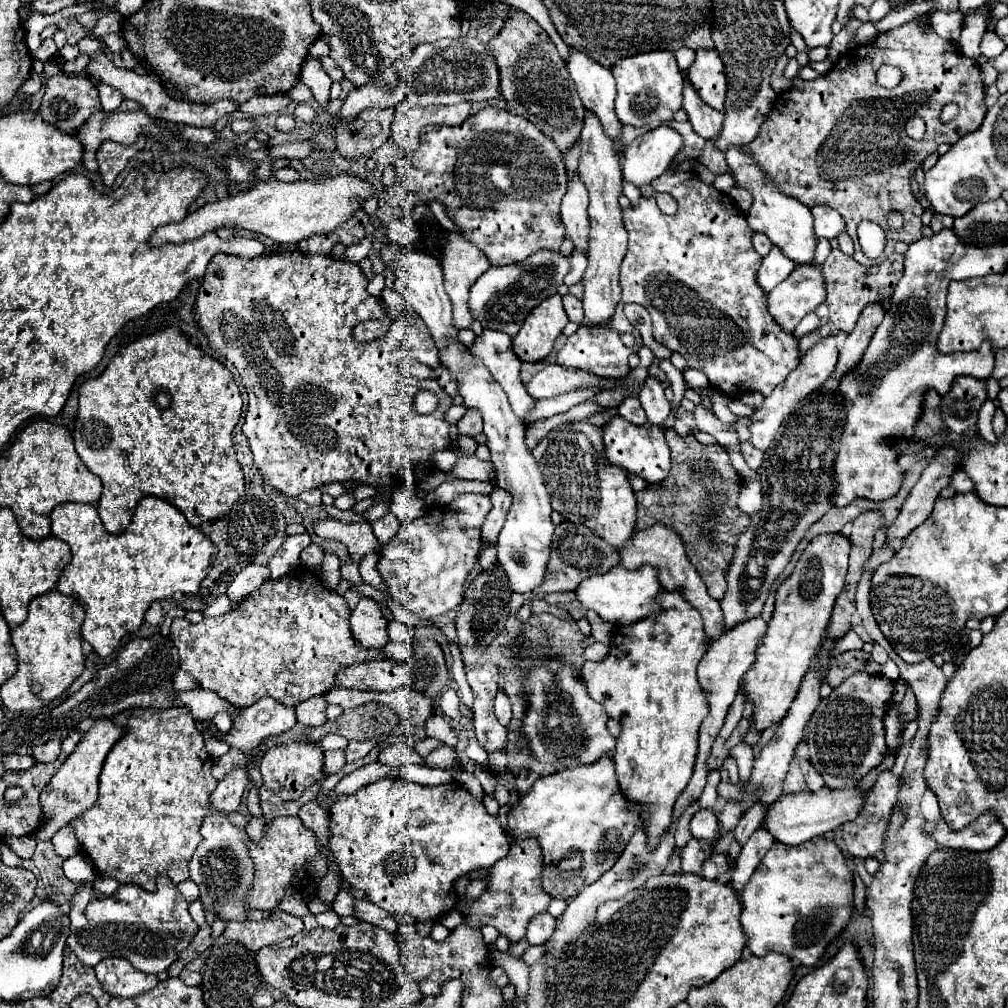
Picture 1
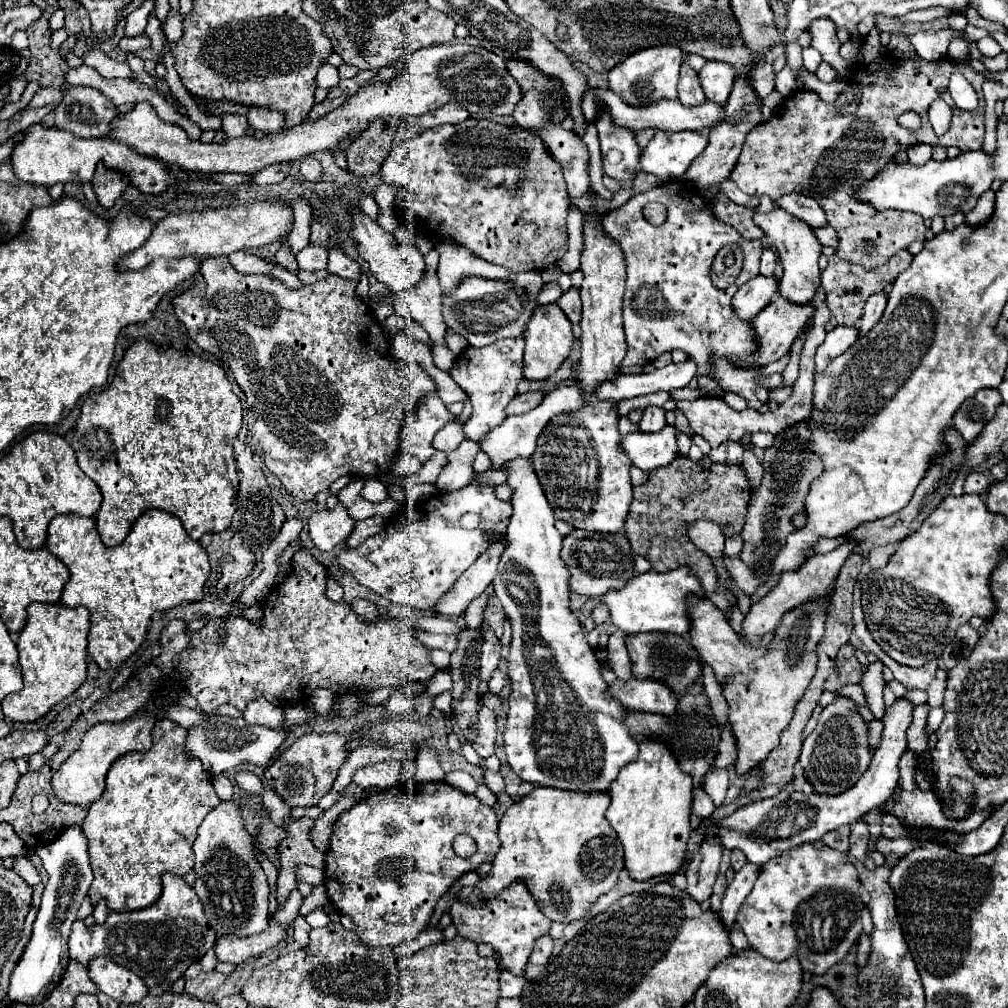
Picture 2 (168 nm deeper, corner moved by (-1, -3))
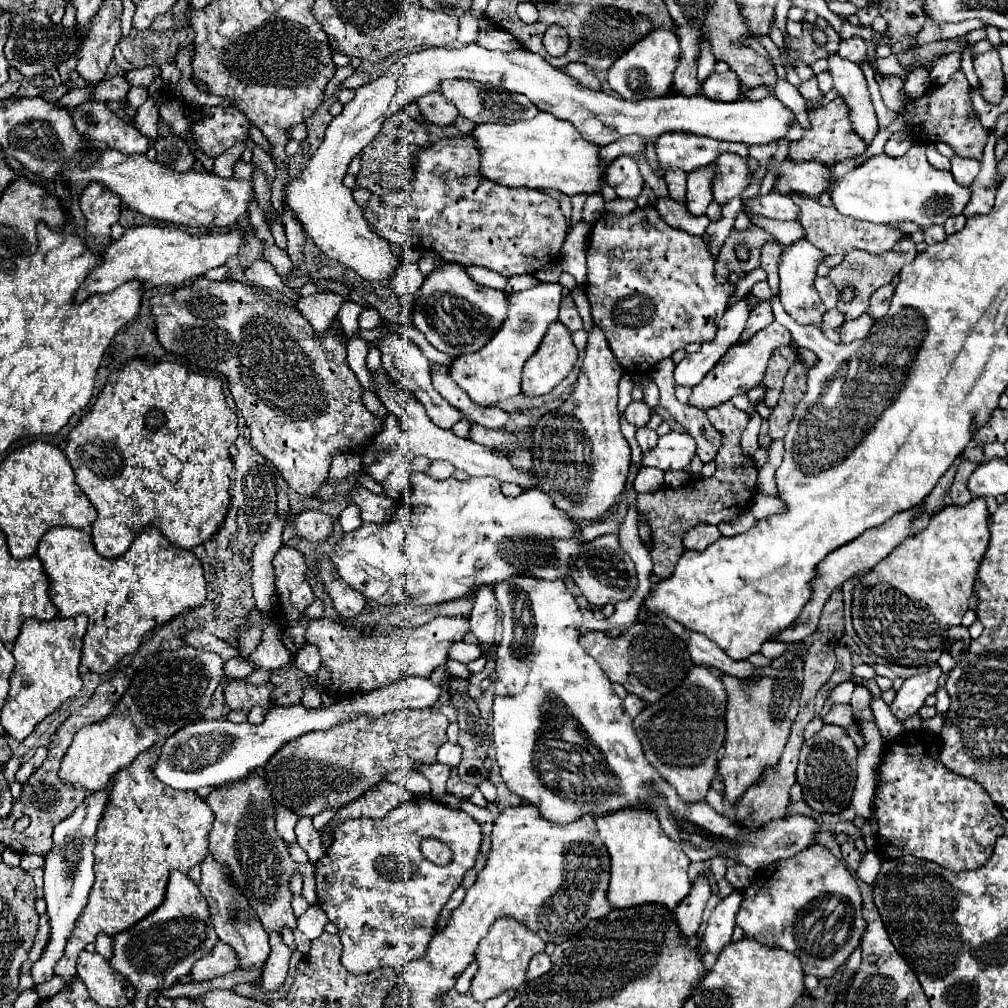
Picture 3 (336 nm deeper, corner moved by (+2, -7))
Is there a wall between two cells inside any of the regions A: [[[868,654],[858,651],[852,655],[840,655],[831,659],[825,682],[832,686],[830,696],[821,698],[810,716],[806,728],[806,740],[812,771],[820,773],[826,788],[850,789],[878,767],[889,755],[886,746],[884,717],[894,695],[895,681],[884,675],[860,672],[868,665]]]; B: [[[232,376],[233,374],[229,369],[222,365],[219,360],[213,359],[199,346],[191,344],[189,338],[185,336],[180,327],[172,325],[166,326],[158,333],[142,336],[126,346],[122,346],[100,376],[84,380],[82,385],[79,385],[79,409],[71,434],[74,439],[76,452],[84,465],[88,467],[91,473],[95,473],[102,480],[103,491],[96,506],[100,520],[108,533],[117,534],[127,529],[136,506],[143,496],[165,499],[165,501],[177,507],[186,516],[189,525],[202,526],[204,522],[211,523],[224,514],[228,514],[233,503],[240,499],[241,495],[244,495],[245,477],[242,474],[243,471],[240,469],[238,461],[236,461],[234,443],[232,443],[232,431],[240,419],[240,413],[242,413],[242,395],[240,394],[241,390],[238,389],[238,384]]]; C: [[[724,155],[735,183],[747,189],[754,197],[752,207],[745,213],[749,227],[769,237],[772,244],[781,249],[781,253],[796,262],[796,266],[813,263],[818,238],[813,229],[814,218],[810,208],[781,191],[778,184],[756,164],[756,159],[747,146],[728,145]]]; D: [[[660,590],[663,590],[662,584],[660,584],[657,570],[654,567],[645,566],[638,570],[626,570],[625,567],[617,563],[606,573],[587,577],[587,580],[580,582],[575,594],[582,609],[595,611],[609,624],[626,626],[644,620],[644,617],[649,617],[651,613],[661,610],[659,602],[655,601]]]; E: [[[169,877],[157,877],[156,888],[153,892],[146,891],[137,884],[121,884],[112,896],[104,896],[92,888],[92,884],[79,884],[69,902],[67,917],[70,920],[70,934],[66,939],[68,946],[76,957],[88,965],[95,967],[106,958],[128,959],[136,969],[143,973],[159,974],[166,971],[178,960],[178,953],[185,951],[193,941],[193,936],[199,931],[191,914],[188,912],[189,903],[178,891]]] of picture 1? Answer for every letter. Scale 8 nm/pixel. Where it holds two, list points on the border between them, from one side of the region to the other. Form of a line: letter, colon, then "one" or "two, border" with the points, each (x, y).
A: two, border (859, 672), (854, 671), (833, 688)
B: one
C: one
D: one
E: one

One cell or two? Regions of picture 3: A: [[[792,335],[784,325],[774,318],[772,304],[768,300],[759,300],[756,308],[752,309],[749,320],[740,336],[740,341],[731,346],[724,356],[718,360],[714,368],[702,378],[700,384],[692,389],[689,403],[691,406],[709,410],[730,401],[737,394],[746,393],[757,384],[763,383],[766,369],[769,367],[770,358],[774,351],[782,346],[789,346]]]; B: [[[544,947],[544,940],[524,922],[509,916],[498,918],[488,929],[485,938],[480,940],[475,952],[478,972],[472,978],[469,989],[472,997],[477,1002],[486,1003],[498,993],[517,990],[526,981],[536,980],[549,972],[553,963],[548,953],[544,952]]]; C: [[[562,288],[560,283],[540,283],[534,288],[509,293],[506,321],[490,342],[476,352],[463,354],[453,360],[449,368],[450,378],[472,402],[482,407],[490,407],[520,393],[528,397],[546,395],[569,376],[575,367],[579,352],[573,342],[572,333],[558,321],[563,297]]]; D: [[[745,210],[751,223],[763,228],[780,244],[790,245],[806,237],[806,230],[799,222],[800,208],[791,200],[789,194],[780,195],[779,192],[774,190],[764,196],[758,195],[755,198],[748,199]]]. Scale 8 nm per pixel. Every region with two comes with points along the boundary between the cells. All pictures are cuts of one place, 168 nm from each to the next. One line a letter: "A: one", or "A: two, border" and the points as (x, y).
A: two, border (774, 320), (747, 339), (740, 341)
B: two, border (543, 951), (539, 951), (529, 960), (526, 970), (527, 980)
C: two, border (557, 321), (552, 321), (547, 326), (537, 348), (523, 363), (520, 378), (521, 392)
D: two, border (747, 212), (753, 212), (777, 220), (798, 220)

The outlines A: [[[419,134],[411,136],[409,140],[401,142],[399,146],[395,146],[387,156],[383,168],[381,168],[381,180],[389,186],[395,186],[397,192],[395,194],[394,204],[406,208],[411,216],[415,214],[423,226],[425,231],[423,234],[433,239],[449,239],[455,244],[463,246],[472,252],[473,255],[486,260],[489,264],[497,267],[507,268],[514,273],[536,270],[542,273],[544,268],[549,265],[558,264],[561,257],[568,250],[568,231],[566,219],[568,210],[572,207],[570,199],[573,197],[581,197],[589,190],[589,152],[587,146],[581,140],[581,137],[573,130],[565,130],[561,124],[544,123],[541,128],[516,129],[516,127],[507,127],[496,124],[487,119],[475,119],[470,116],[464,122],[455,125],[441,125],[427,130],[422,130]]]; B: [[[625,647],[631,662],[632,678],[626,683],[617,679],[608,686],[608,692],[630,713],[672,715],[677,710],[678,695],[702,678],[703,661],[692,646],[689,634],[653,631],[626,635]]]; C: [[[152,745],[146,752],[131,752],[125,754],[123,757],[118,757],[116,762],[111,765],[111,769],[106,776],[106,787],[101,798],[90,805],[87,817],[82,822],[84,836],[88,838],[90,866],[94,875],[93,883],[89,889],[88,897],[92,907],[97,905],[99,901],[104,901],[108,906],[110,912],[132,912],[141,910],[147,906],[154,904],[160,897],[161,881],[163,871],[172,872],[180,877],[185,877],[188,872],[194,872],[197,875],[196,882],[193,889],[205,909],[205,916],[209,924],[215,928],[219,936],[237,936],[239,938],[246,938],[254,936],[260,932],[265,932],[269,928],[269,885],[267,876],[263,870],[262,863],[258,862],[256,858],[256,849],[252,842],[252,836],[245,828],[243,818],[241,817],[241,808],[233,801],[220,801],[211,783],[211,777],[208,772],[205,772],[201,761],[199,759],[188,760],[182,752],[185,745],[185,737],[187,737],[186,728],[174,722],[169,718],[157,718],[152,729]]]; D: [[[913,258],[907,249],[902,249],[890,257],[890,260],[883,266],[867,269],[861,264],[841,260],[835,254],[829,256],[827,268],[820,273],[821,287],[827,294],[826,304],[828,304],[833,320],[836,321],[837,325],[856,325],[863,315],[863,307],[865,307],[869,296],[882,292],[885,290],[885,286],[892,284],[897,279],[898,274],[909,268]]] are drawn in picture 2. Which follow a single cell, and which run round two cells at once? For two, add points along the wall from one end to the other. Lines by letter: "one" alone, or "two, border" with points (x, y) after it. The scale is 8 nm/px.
A: two, border (525, 129), (540, 140), (546, 151), (558, 163), (566, 192), (571, 197)
B: two, border (632, 676), (634, 675), (639, 679), (655, 679), (664, 683), (677, 695)
C: two, border (220, 801), (197, 828), (196, 837), (191, 846), (194, 855), (193, 869)
D: one

